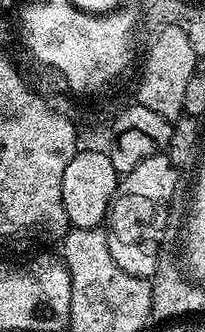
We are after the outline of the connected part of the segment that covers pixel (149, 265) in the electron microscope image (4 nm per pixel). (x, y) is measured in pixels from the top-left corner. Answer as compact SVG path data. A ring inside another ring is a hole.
M167 153L146 157L146 161L130 169L130 173L119 176L103 222L108 233L110 257L118 261L118 269L126 269L126 273L137 275L139 279L148 279L156 274L156 260L160 257L171 198L178 179L179 170Z

